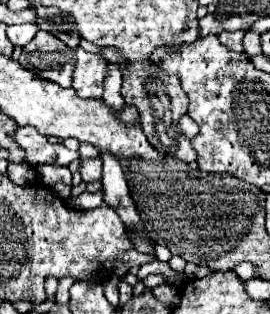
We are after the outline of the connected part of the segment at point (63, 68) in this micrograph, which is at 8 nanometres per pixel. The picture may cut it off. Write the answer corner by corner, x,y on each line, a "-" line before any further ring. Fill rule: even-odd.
40,30
34,40
24,46
18,62
44,80
56,82
64,88
72,84
74,50
48,32

